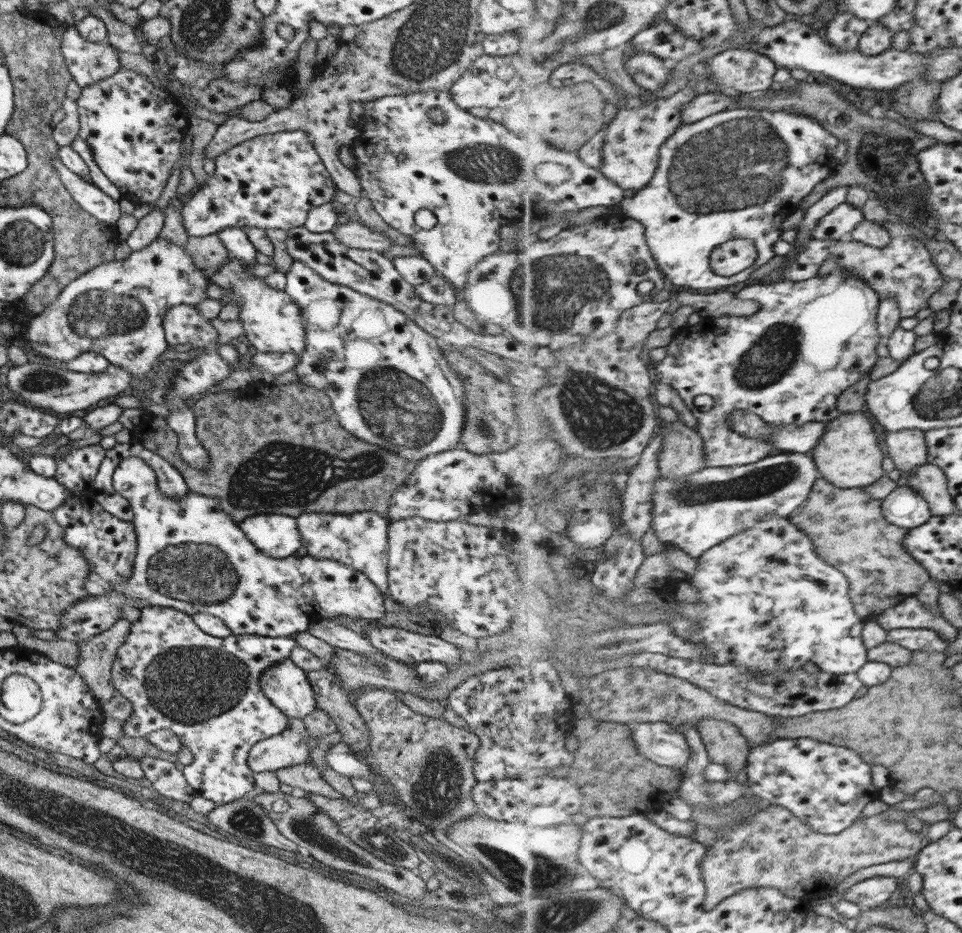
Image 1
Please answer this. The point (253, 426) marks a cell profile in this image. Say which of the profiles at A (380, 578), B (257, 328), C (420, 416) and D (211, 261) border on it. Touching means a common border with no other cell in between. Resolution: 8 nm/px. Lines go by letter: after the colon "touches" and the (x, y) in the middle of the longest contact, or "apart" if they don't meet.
A: touches (342, 512)
B: apart
C: touches (348, 431)
D: apart

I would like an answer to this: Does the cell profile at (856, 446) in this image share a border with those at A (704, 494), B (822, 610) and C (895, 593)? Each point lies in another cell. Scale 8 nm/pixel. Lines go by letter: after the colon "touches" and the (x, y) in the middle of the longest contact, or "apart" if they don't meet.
A: touches (816, 463)
B: apart
C: touches (838, 486)

